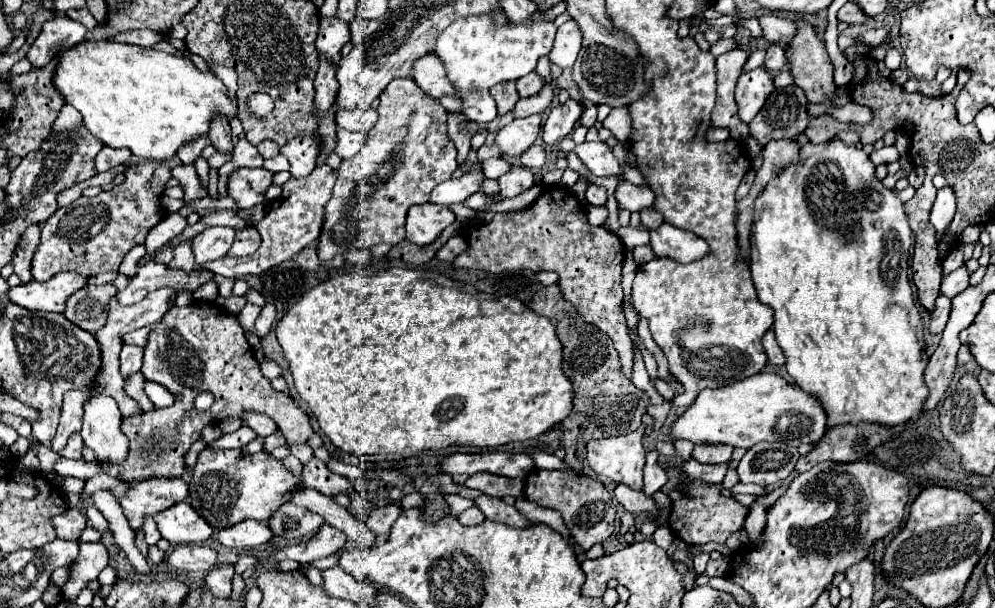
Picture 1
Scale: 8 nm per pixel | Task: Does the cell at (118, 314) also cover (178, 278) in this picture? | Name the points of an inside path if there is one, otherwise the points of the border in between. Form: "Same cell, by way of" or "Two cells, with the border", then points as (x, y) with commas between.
Two cells, with the border (116, 296), (119, 303), (122, 303), (124, 306), (131, 306), (135, 305), (135, 303), (140, 303), (147, 295), (163, 287), (177, 288), (181, 291)

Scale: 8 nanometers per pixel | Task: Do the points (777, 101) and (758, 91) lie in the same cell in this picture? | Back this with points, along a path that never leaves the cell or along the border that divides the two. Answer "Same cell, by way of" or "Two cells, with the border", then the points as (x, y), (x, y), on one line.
Two cells, with the border (748, 124), (763, 108), (767, 97), (776, 88)

